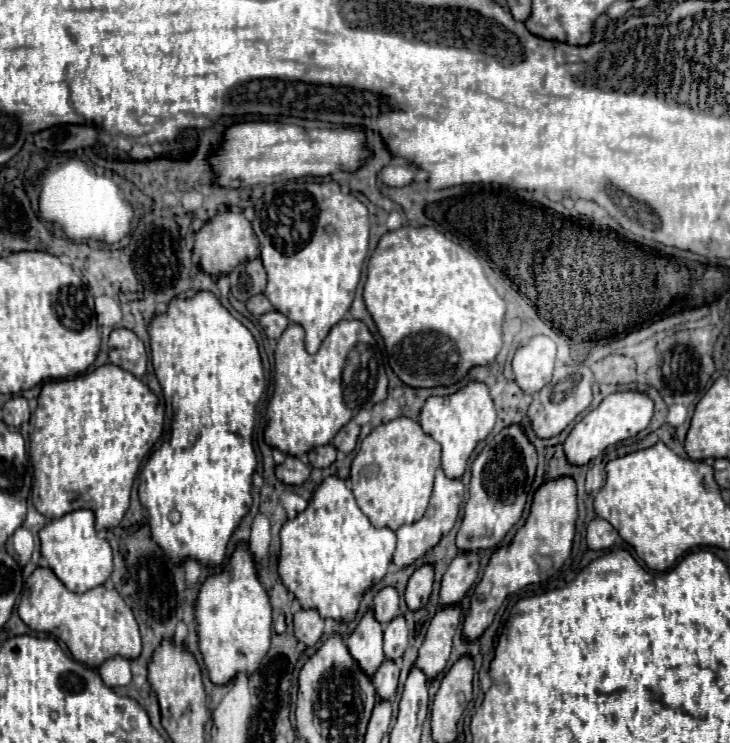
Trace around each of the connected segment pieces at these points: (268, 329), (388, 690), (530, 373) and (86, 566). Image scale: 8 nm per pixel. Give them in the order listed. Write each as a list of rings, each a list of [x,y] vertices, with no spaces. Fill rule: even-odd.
[[[272,310],[272,312],[266,312],[264,316],[260,316],[260,326],[264,328],[268,338],[280,338],[288,326],[288,318],[284,314]]]
[[[384,660],[384,664],[380,664],[380,668],[376,670],[376,674],[372,676],[374,686],[380,694],[380,698],[388,700],[396,694],[396,686],[398,686],[398,674],[400,674],[400,666],[396,660]]]
[[[545,334],[530,338],[528,344],[516,350],[512,360],[516,384],[526,394],[540,392],[552,380],[556,356],[558,347],[554,338]]]
[[[76,510],[62,518],[48,522],[40,530],[40,550],[48,560],[48,566],[72,592],[86,592],[104,584],[112,572],[112,548],[108,540],[100,538],[94,528],[94,512]]]

